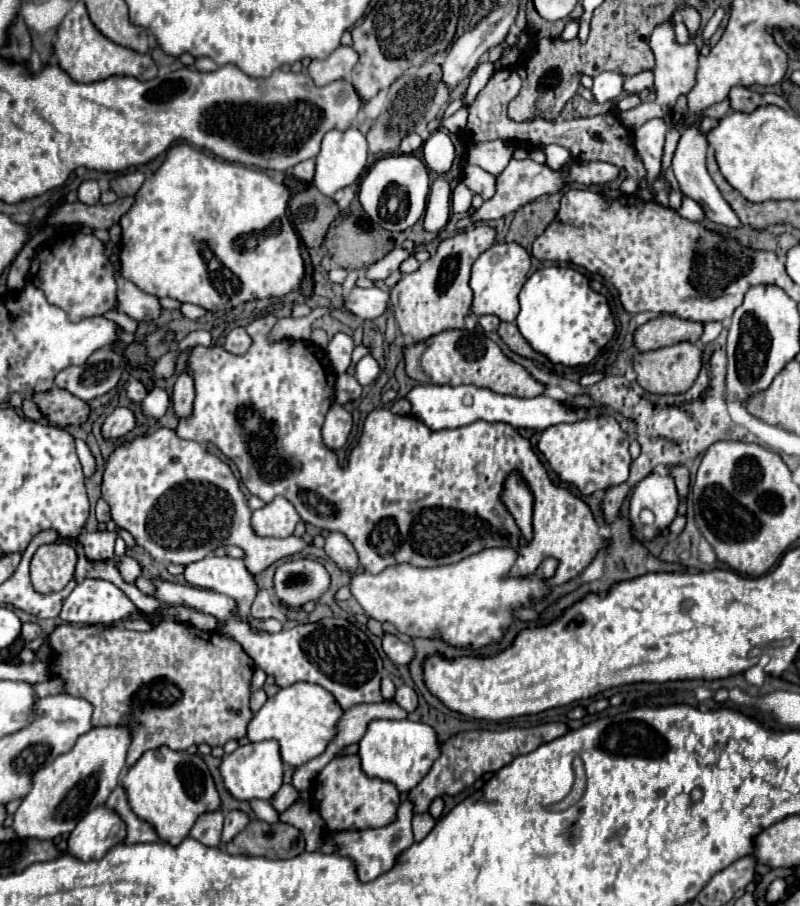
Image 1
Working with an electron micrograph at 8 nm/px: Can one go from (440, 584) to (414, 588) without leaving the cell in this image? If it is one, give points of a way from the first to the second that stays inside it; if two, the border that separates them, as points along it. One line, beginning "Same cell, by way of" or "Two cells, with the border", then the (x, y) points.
Same cell, by way of (428, 587)

